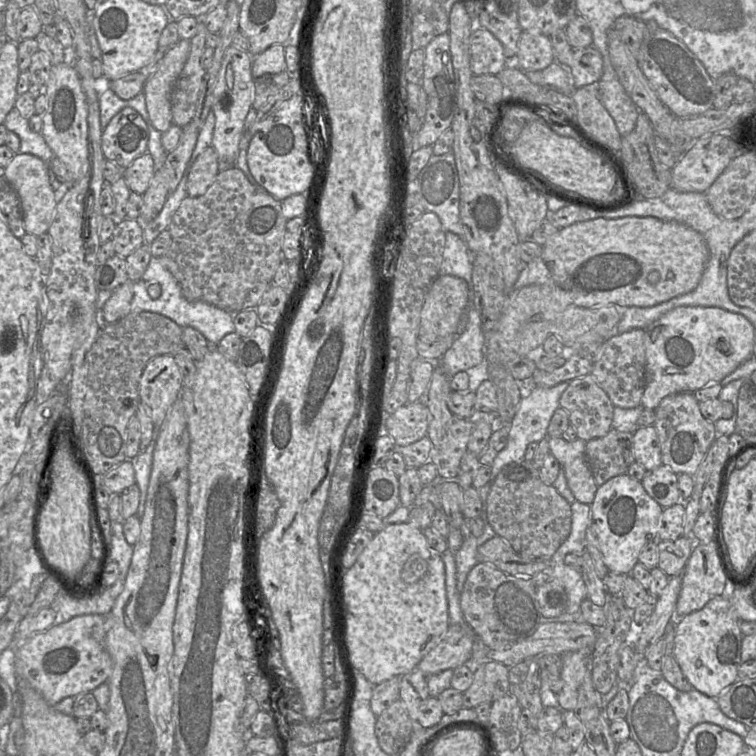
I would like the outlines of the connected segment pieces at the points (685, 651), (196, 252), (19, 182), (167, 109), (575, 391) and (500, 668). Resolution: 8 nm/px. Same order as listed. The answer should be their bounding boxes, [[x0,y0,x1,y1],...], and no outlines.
[[673,597,744,698],[159,167,288,313],[4,153,58,236],[143,40,190,132],[559,374,614,442],[463,661,509,709]]

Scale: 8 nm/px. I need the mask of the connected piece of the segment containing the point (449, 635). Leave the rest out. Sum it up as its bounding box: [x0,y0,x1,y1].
[417,625,475,677]

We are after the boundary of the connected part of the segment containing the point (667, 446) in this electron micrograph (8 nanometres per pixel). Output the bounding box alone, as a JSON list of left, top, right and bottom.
[653,392,718,476]

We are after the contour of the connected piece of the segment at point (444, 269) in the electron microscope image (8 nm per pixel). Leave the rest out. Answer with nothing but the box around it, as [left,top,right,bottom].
[440,232,472,285]

